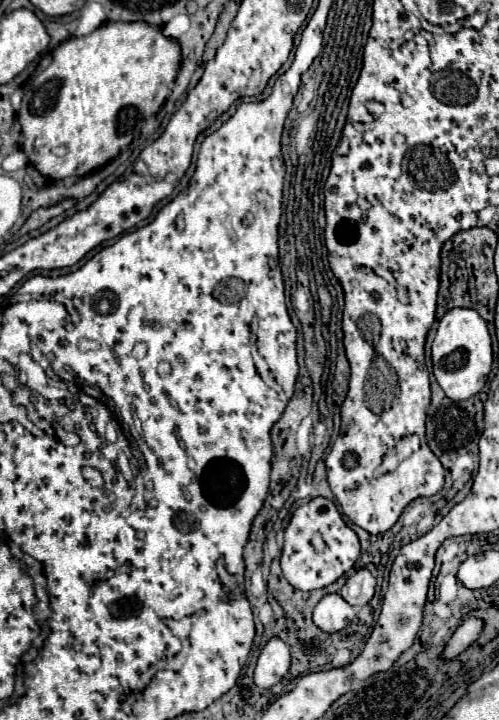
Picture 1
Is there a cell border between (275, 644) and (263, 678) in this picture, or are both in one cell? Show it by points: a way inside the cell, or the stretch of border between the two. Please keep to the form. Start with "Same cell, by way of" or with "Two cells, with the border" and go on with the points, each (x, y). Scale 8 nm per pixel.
Same cell, by way of (271, 661)

